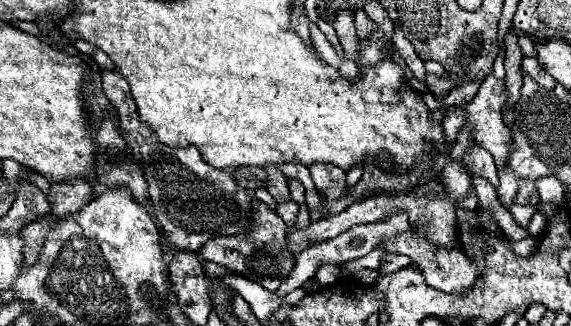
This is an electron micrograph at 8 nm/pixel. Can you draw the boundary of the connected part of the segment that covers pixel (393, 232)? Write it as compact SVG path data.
M395 212L395 214L391 214L391 216L387 216L385 220L379 220L379 222L375 222L375 224L359 224L359 226L353 226L353 228L349 228L347 232L339 234L337 238L323 240L323 242L319 242L319 244L313 244L313 246L309 246L307 250L303 250L303 252L297 254L297 264L293 266L293 272L289 272L289 276L281 282L281 288L277 288L275 294L281 296L281 298L285 298L287 292L291 292L291 290L295 290L295 288L303 288L303 284L305 284L307 280L315 278L317 270L319 270L323 264L343 266L343 264L347 264L347 262L351 262L351 260L357 260L357 258L369 254L379 242L383 242L383 240L387 240L387 238L395 238L397 234L409 232L409 230L411 230L411 226L407 224L405 212Z

